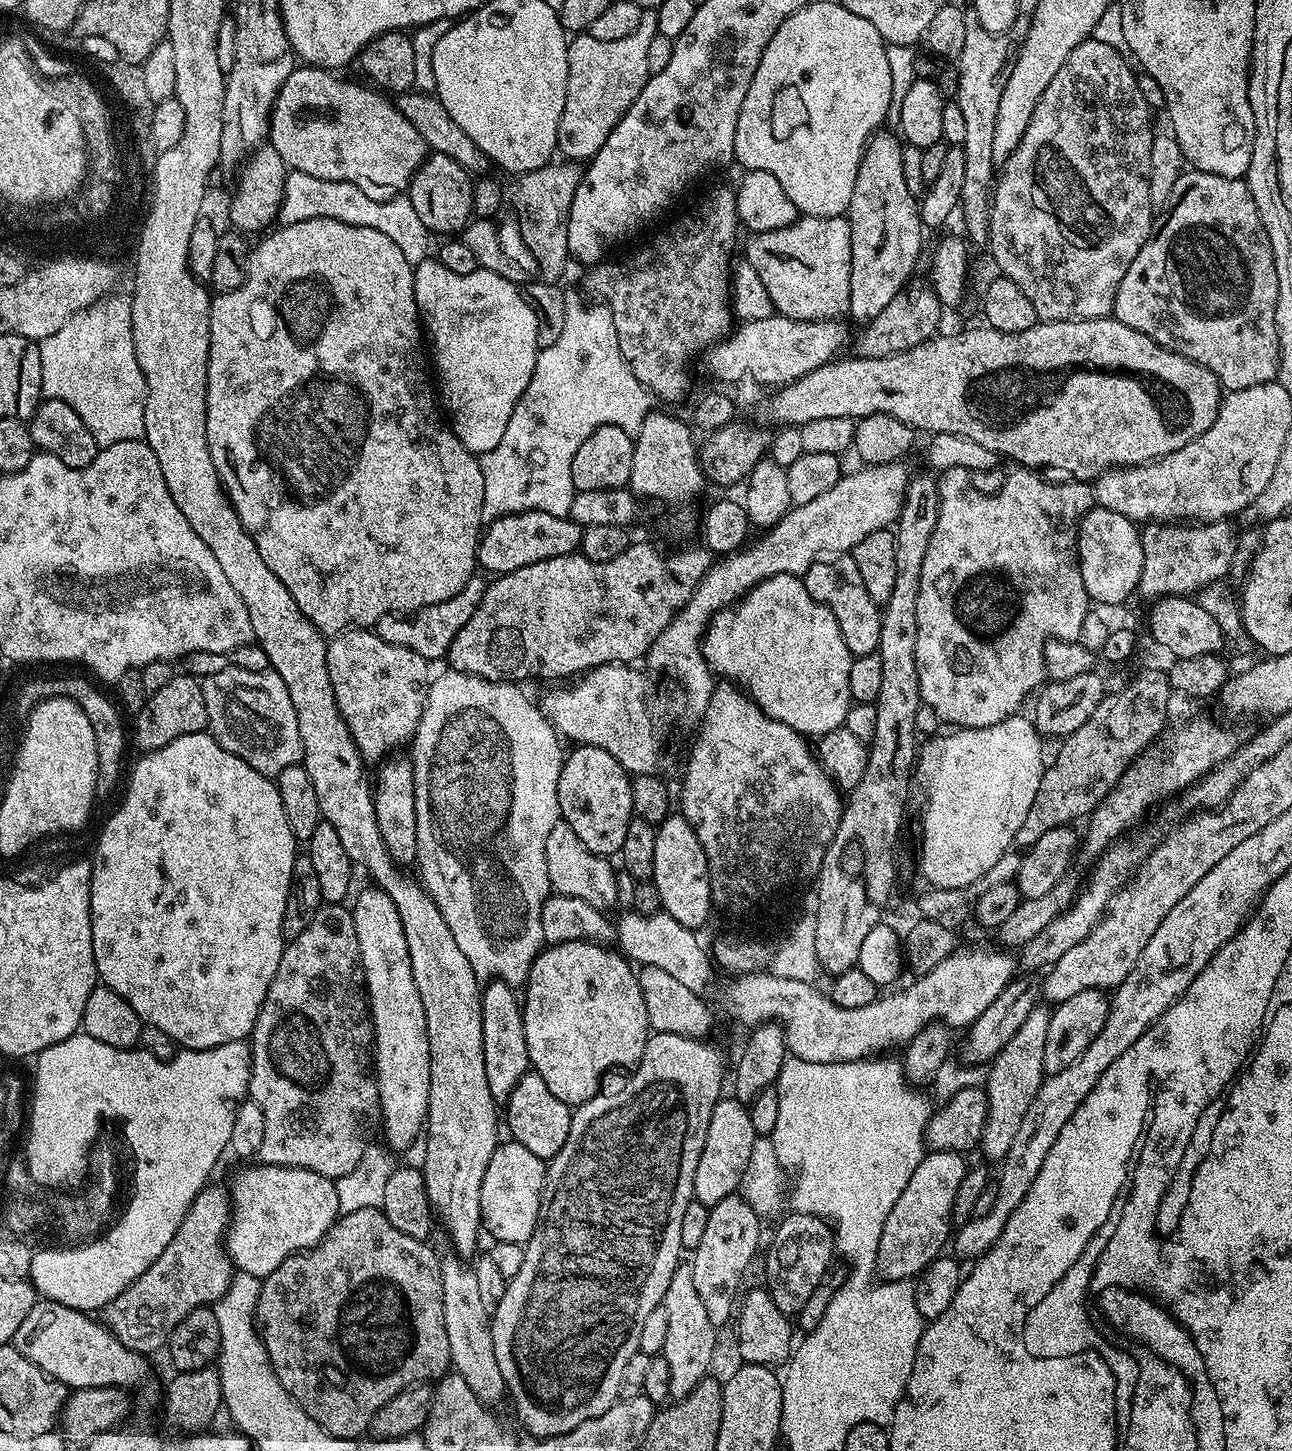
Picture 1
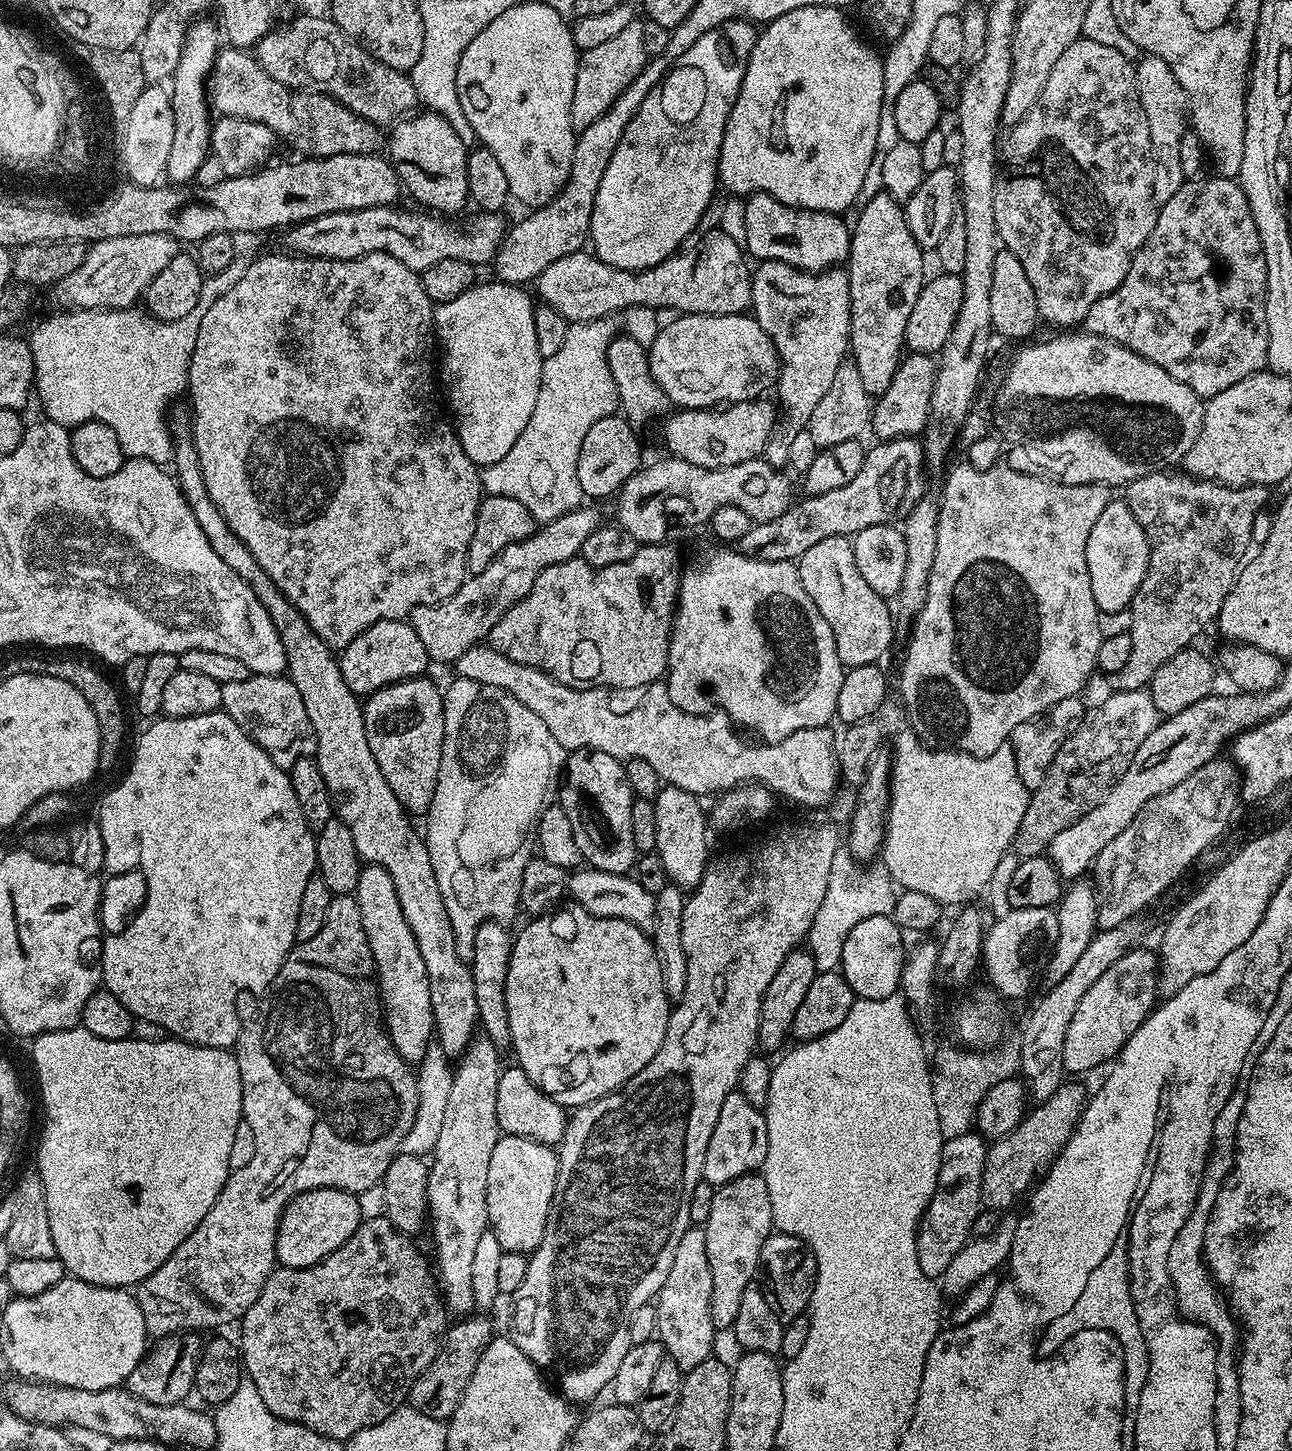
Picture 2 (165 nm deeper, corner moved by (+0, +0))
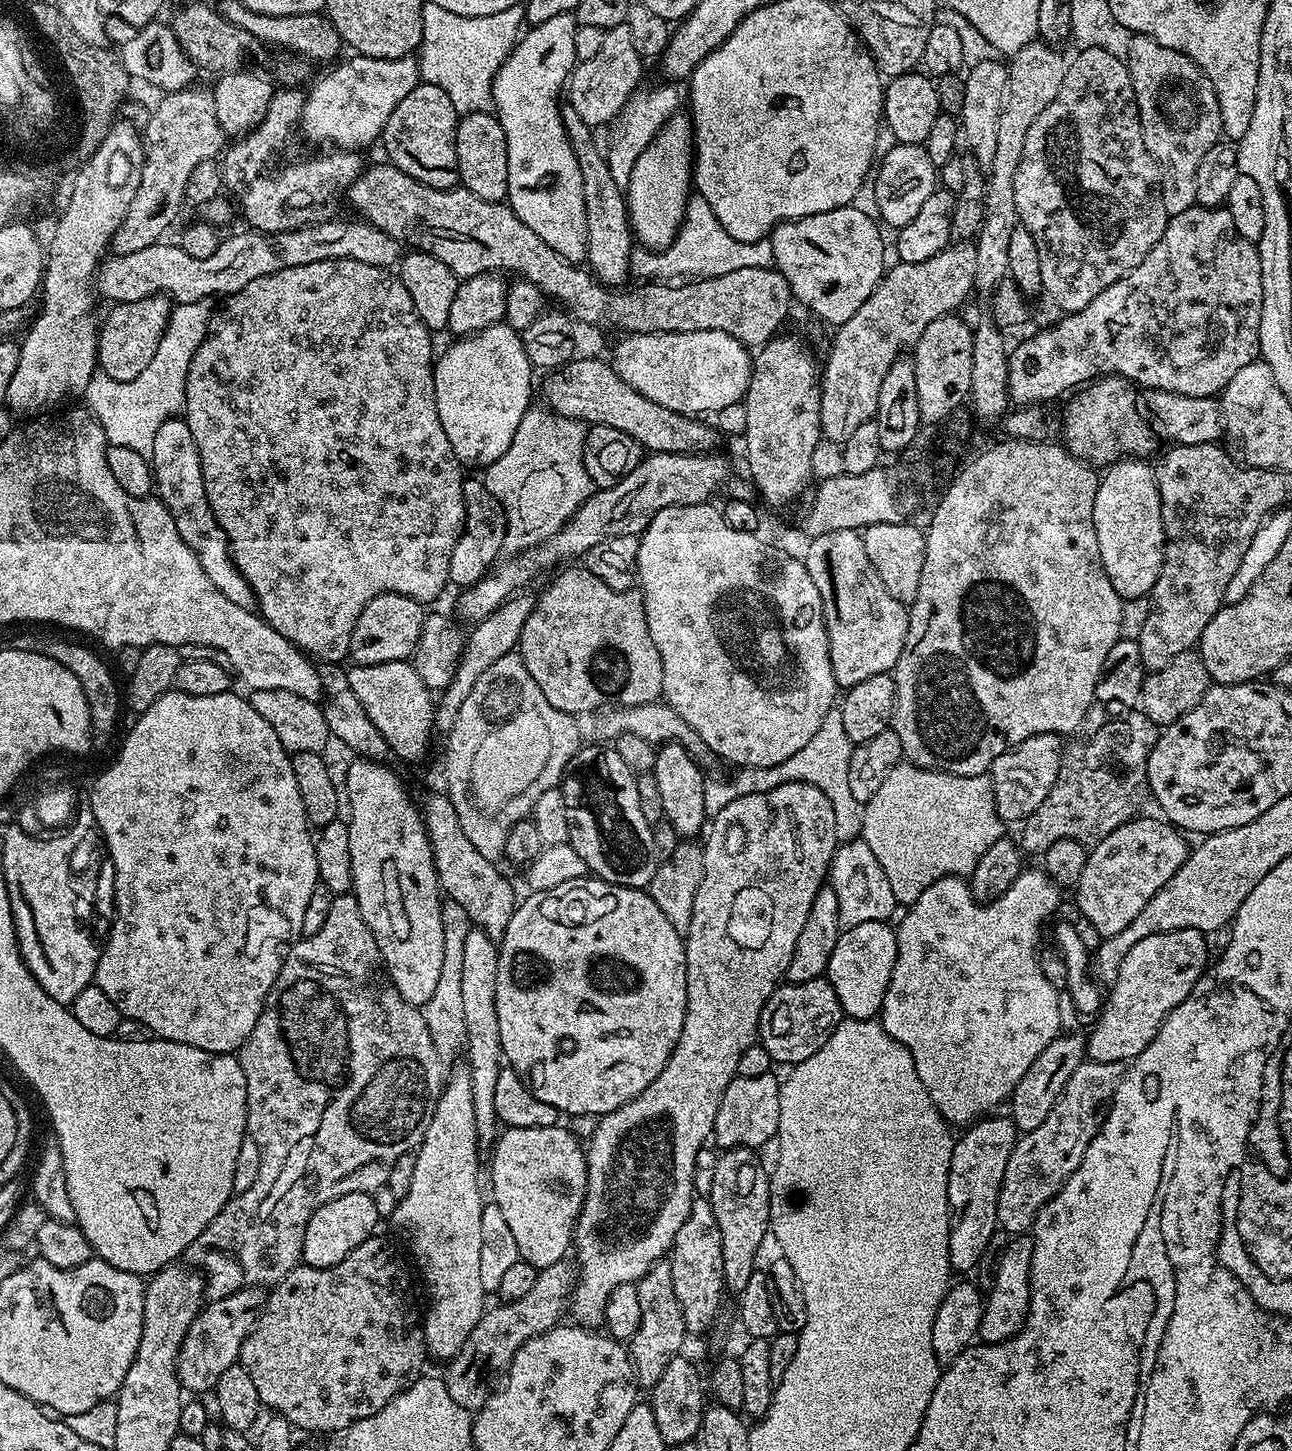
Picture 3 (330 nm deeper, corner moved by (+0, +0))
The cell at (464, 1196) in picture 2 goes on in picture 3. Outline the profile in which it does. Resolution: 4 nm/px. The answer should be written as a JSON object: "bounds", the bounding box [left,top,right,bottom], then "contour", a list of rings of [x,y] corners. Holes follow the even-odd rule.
{"bounds":[462,927,502,1145],"contour":[[[469,927],[462,942],[462,1022],[466,1022],[466,1064],[470,1070],[470,1090],[474,1090],[474,1122],[476,1138],[481,1145],[491,1145],[498,1135],[498,1121],[494,1110],[494,1086],[502,1067],[502,1042],[498,1034],[498,954],[497,943],[481,928]]]}

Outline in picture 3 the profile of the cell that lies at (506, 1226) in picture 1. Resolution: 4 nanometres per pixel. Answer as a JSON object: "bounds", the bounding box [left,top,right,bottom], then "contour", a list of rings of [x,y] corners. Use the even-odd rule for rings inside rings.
{"bounds":[491,1126,588,1270],"contour":[[[563,1126],[504,1128],[497,1135],[492,1150],[491,1199],[506,1217],[506,1226],[510,1226],[510,1231],[514,1234],[514,1242],[518,1242],[520,1259],[530,1262],[538,1270],[557,1264],[559,1260],[569,1255],[573,1247],[576,1220],[584,1205],[584,1195],[588,1185],[588,1157],[585,1145]]]}

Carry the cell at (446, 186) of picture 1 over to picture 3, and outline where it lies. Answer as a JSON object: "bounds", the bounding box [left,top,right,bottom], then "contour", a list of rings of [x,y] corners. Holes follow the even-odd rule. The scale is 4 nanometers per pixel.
{"bounds":[382,83,460,188],"contour":[[[419,83],[398,106],[394,106],[394,114],[390,114],[390,122],[386,122],[382,145],[388,151],[387,159],[402,169],[410,178],[422,182],[431,188],[454,188],[460,184],[460,171],[458,170],[458,154],[456,153],[456,126],[458,114],[454,110],[454,102],[450,102],[450,94],[442,90],[442,86]]]}

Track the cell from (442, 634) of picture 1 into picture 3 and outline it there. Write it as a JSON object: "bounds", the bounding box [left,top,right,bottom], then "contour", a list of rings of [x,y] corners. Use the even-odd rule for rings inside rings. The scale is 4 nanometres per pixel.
{"bounds":[460,452,730,622],"contour":[[[653,452],[645,455],[612,488],[593,491],[582,502],[578,511],[561,526],[552,537],[526,552],[501,559],[480,581],[463,589],[460,595],[460,612],[471,622],[485,620],[513,596],[517,595],[543,568],[555,569],[559,560],[572,562],[582,558],[590,546],[606,538],[618,538],[618,534],[640,536],[648,529],[649,522],[659,512],[672,504],[703,504],[711,501],[719,488],[723,489],[730,479],[728,460],[717,454],[698,452]]]}

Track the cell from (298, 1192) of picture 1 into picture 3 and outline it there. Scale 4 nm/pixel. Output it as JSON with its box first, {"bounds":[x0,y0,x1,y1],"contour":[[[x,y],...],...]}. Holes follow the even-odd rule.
{"bounds":[302,1192,381,1268],"contour":[[[366,1192],[342,1194],[342,1198],[334,1198],[326,1202],[326,1206],[318,1206],[310,1222],[306,1222],[306,1238],[302,1242],[303,1263],[315,1268],[329,1268],[342,1262],[354,1246],[362,1246],[366,1238],[374,1235],[376,1223],[381,1223],[381,1220],[375,1195]]]}

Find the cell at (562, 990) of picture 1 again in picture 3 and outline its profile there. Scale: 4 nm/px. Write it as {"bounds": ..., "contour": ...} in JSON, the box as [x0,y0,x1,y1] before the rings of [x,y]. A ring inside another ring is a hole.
{"bounds":[496,874,686,1118],"contour":[[[591,874],[578,878],[574,882],[562,882],[562,886],[554,886],[550,890],[532,892],[521,899],[510,918],[510,926],[506,926],[506,934],[498,947],[498,990],[496,1005],[498,1006],[498,1034],[504,1051],[503,1059],[507,1067],[513,1068],[524,1084],[532,1091],[534,1098],[542,1098],[542,1102],[554,1106],[557,1113],[568,1112],[569,1117],[578,1114],[590,1114],[597,1118],[618,1110],[618,1106],[626,1106],[642,1090],[662,1074],[678,1038],[682,1034],[682,1022],[686,1018],[686,950],[685,937],[681,929],[670,926],[670,918],[662,914],[658,902],[648,896],[643,888],[627,888],[611,884]]]}

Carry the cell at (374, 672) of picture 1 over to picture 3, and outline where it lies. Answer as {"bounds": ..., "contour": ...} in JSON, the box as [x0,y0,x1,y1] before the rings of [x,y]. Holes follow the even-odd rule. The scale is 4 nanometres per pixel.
{"bounds":[348,592,425,665],"contour":[[[387,592],[378,594],[378,598],[370,598],[350,638],[348,654],[351,663],[353,665],[381,664],[391,660],[408,660],[415,653],[420,641],[425,615],[425,605],[418,603],[414,598],[406,598],[402,594]]]}

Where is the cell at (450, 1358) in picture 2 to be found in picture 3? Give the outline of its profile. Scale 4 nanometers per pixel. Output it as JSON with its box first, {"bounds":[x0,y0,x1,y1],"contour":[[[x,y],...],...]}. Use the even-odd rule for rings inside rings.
{"bounds":[442,1259,570,1414],"contour":[[[563,1259],[549,1268],[541,1268],[536,1273],[536,1281],[526,1294],[526,1298],[518,1298],[511,1302],[497,1303],[497,1308],[489,1307],[484,1317],[470,1330],[470,1338],[462,1346],[457,1356],[447,1361],[442,1379],[446,1390],[450,1390],[450,1398],[458,1402],[458,1406],[473,1414],[487,1402],[490,1395],[488,1375],[491,1372],[503,1373],[508,1363],[518,1354],[518,1350],[530,1338],[542,1336],[551,1328],[561,1323],[560,1315],[565,1315],[566,1305],[570,1300],[570,1276],[568,1280],[568,1262]]]}

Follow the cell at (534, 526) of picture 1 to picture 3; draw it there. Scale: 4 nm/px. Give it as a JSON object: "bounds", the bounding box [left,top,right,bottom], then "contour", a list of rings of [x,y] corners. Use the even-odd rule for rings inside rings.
{"bounds":[449,479,506,590],"contour":[[[465,479],[464,529],[458,542],[454,544],[454,554],[450,554],[449,581],[453,585],[457,584],[457,589],[460,590],[478,583],[480,577],[497,563],[498,557],[504,552],[505,538],[506,518],[498,498],[494,498],[494,494],[490,494],[490,490],[486,490],[483,479]]]}

